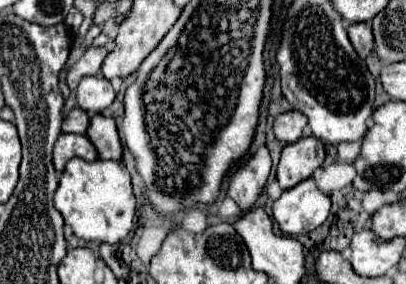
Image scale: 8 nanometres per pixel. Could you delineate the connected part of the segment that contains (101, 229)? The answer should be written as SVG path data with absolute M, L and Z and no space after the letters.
M77 158L69 160L55 192L55 208L63 214L65 224L77 238L99 240L107 244L121 242L131 232L135 216L135 196L125 164L103 160L85 162Z

